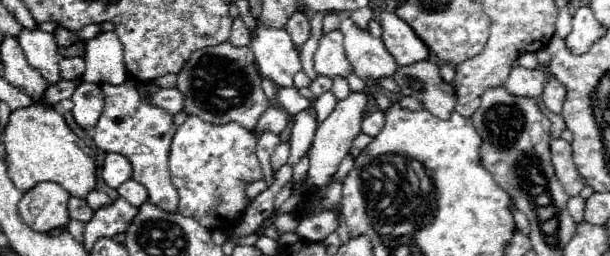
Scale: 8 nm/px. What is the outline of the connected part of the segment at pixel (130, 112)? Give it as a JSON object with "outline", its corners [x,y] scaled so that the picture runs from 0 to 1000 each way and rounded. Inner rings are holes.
{"outline":[[[207,313],[200,336],[180,336],[170,328],[170,391],[174,414],[167,430],[167,453],[157,484],[154,555],[170,594],[190,594],[213,625],[220,680],[216,695],[239,727],[246,797],[272,820],[289,828],[292,820],[292,742],[285,734],[279,680],[275,680],[275,594],[282,563],[282,531],[289,516],[289,492],[282,477],[282,453],[262,422],[252,422],[239,383],[236,359],[256,359],[259,344],[252,328],[220,328]]]}

